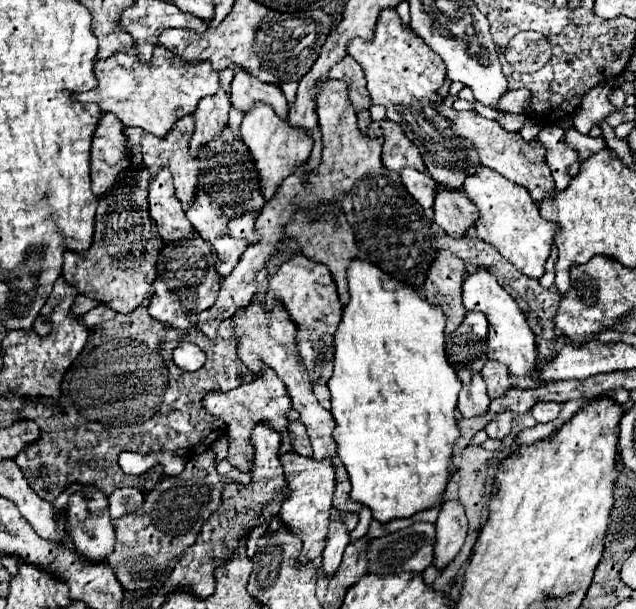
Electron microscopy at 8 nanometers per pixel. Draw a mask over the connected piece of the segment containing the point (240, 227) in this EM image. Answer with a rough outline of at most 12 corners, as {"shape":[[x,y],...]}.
{"shape":[[248,214],[230,222],[230,234],[256,242],[256,216]]}

